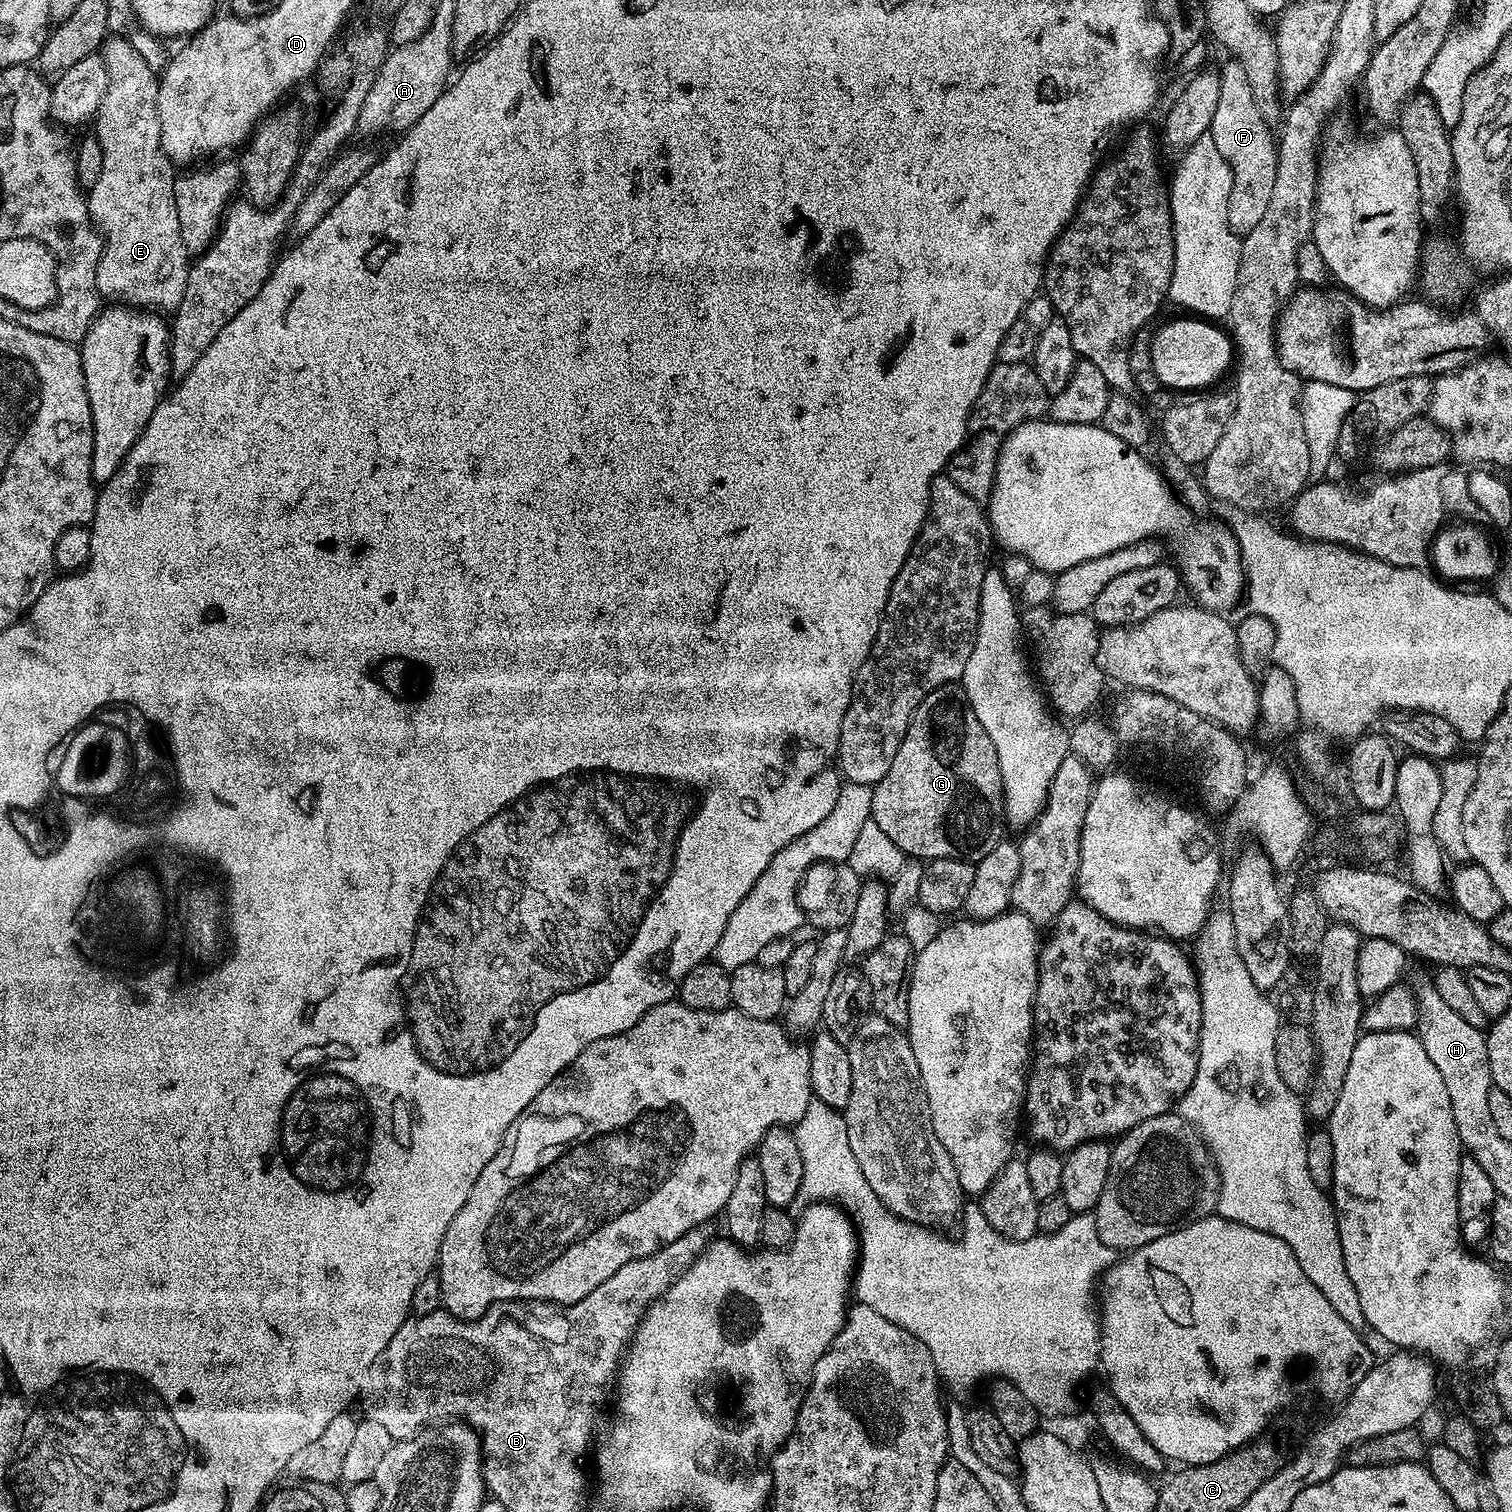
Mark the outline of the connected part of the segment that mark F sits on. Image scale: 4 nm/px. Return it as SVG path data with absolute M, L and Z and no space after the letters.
M1229 62L1224 69L1219 69L1218 75L1220 93L1218 94L1218 108L1214 110L1210 135L1214 138L1214 146L1218 146L1218 154L1226 158L1232 171L1228 224L1233 232L1243 234L1254 230L1262 214L1266 214L1270 194L1274 190L1278 144L1274 139L1273 129L1259 114L1258 106L1255 105L1254 96L1250 90L1250 82L1246 80L1242 66Z

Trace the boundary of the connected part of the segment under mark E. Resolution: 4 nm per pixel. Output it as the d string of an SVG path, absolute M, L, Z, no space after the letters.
M109 35L102 55L108 81L102 106L94 117L94 135L102 146L102 174L86 196L92 223L104 241L96 285L105 301L172 314L186 294L190 253L182 246L174 206L177 173L160 145L158 72L125 37Z

